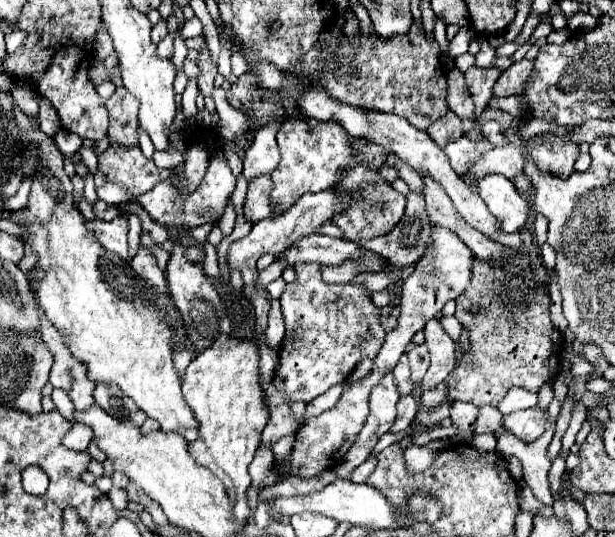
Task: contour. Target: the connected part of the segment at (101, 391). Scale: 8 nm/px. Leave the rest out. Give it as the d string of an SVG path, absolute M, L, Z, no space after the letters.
M97 382L93 398L105 412L109 412L111 416L117 416L117 418L129 418L133 412L139 410L133 400L129 400L127 396L121 394L117 384Z

